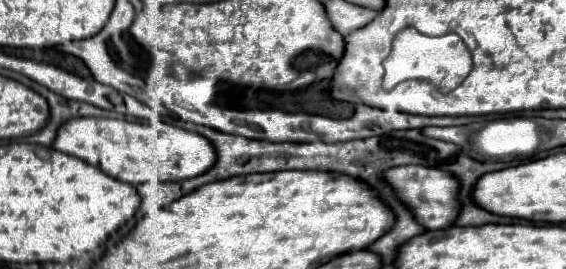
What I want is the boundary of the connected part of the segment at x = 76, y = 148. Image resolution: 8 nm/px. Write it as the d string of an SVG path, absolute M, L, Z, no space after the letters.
M71 118L59 126L51 146L53 150L81 158L105 174L133 186L149 180L179 182L195 178L207 172L217 160L213 144L207 142L207 138L161 120L129 122L117 118Z

